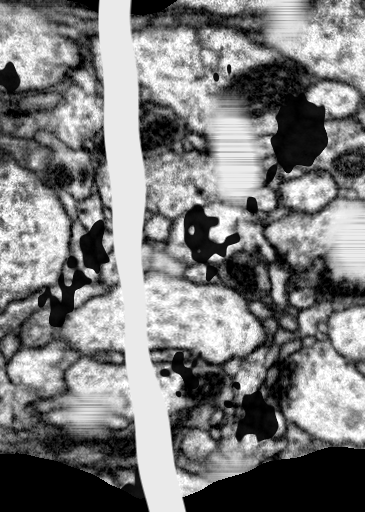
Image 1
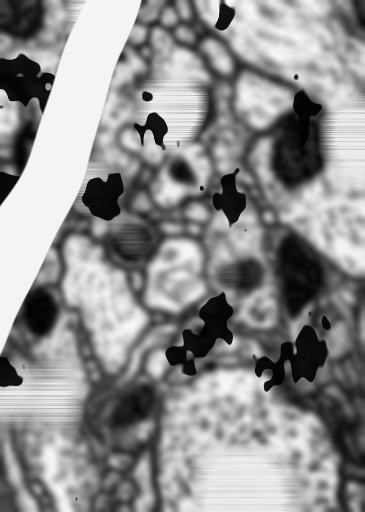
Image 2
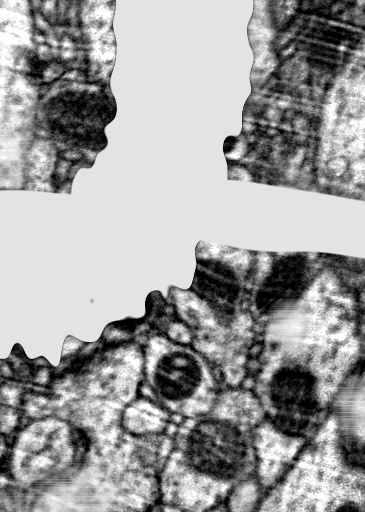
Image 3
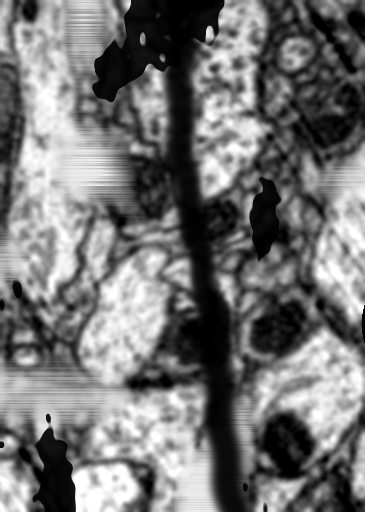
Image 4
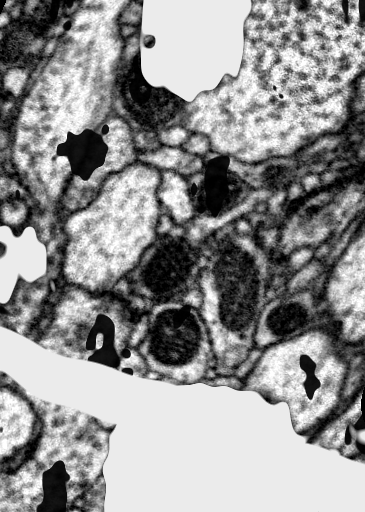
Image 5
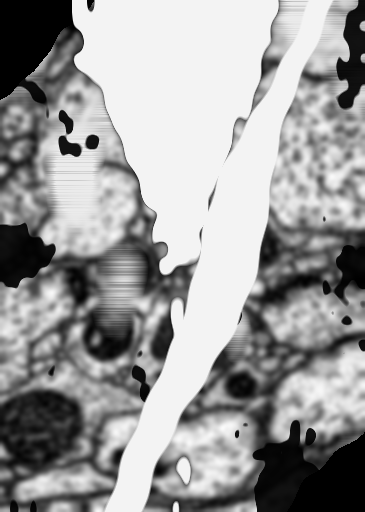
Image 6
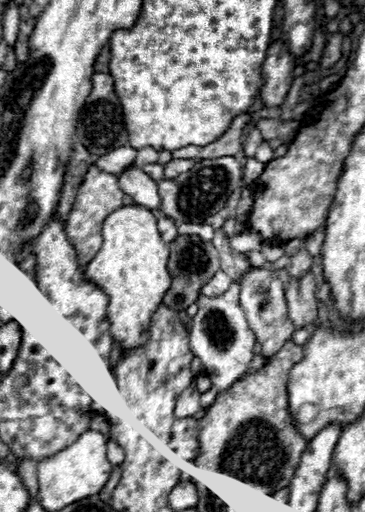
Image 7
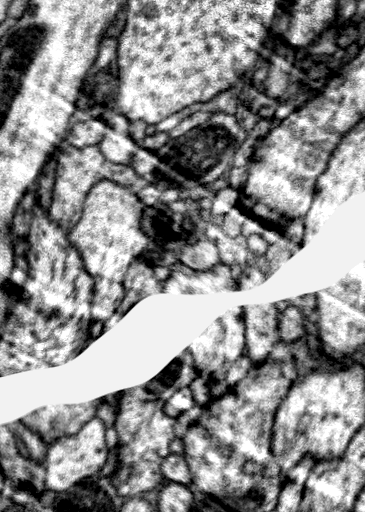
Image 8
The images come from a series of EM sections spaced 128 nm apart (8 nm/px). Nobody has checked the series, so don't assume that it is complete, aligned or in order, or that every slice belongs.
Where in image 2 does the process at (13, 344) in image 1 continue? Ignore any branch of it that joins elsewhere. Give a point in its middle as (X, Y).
(122, 462)

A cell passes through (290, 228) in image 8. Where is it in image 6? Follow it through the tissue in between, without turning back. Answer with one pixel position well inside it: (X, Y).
(292, 361)

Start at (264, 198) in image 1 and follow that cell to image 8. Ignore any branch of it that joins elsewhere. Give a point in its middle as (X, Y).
(199, 258)

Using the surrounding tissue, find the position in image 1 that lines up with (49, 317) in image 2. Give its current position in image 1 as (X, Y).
(207, 383)

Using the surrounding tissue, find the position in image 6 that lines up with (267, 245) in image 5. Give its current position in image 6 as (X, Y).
(270, 307)

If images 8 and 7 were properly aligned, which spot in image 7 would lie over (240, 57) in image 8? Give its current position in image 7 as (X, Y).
(235, 94)

